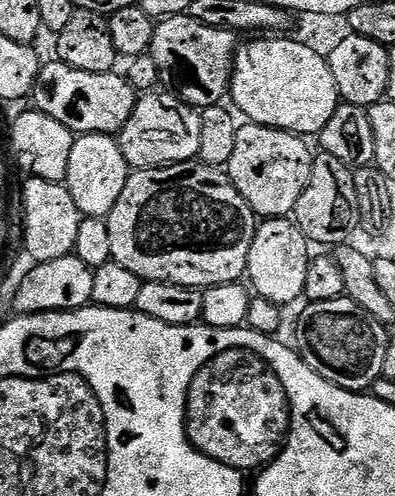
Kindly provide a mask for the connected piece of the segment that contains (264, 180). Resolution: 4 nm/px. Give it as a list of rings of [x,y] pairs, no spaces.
[[[245,122],[235,134],[235,150],[227,166],[229,180],[259,218],[285,218],[295,210],[311,178],[314,153],[304,139],[278,128]]]

